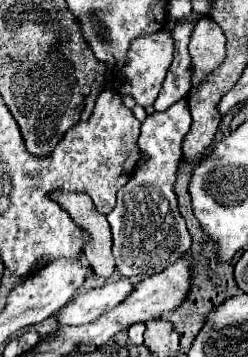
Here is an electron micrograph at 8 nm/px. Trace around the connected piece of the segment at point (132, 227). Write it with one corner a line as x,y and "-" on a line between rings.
185,99
169,107
169,111
153,111
151,115
147,115
145,123
141,123
137,147
139,153
147,157
147,161
117,191
117,205
107,215
113,233
113,257
117,263
117,271
127,279
143,279
155,275
181,259
189,249
191,237
185,227
185,219
179,213
177,197
173,193
175,173
183,157
181,143
189,127
191,115

